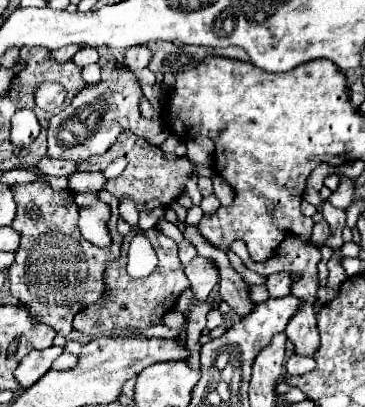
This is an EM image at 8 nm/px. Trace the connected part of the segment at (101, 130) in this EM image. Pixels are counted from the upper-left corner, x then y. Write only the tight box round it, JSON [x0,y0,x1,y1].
[48,59,170,161]

